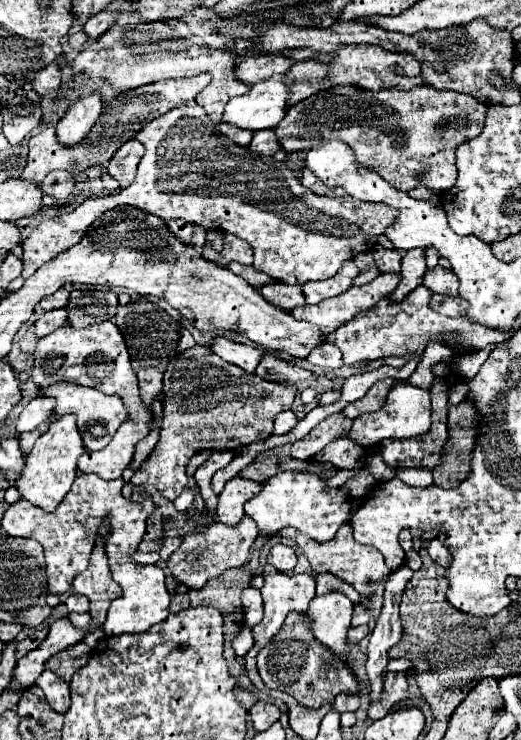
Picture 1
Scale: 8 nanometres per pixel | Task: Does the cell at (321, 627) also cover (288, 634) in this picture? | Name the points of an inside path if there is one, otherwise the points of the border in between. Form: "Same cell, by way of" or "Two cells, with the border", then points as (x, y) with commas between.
Two cells, with the border (305, 613), (307, 625), (310, 627), (314, 638), (322, 646), (328, 648), (333, 657), (337, 657), (337, 659), (343, 660), (348, 664)

